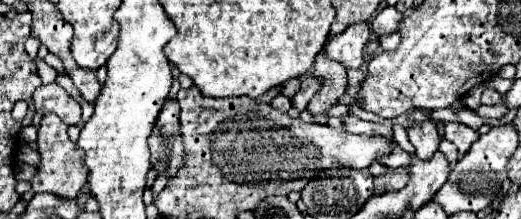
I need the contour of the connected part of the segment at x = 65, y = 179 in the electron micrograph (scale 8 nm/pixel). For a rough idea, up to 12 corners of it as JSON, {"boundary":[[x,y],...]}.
{"boundary":[[58,116],[42,118],[34,192],[76,198],[84,152]]}

